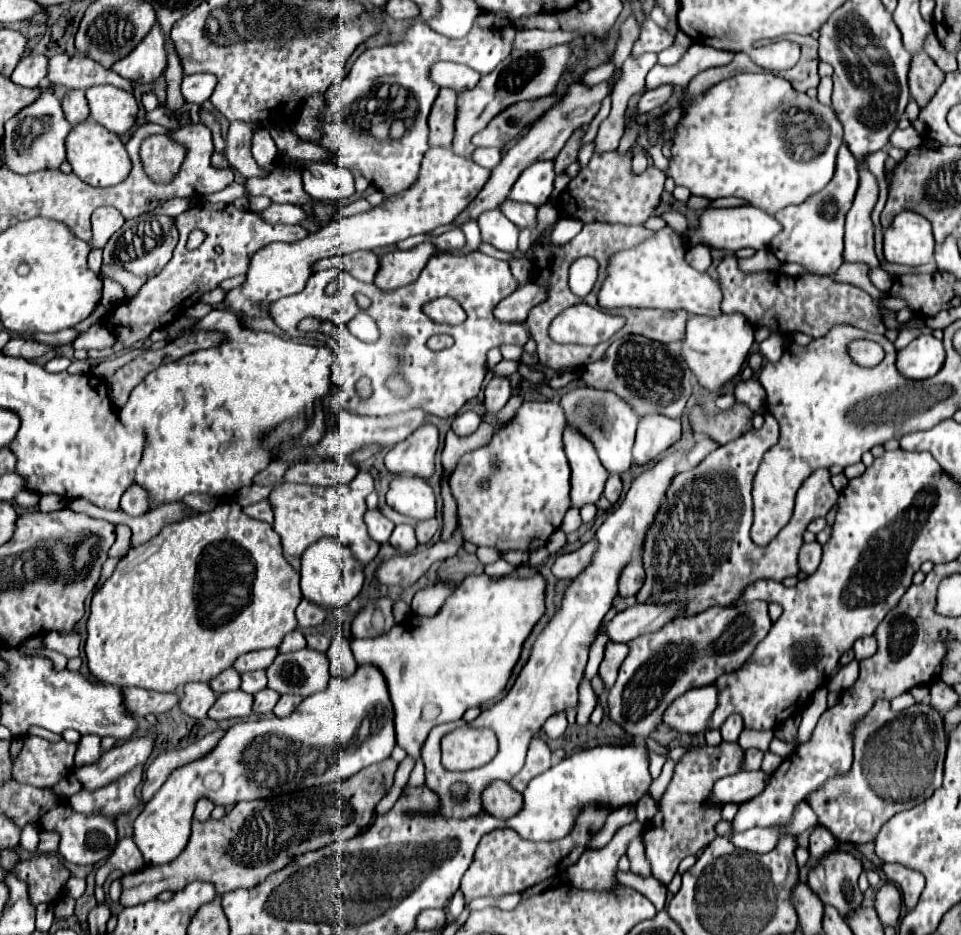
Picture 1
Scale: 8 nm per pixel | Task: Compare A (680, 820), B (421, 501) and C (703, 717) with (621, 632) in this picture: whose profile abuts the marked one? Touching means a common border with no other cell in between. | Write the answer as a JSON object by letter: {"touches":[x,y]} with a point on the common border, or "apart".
{"A":"apart","B":"apart","C":"apart"}

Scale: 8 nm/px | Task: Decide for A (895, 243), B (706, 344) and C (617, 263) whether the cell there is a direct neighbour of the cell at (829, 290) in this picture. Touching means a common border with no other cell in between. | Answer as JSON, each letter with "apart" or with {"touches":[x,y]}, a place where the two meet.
{"A":"apart","B":{"touches":[744,317]},"C":{"touches":[722,296]}}

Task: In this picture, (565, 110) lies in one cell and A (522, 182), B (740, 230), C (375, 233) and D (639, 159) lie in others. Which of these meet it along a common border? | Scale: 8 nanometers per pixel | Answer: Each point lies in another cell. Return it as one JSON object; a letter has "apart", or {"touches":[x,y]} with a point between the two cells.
{"A":{"touches":[524,169]},"B":"apart","C":{"touches":[474,197]},"D":"apart"}

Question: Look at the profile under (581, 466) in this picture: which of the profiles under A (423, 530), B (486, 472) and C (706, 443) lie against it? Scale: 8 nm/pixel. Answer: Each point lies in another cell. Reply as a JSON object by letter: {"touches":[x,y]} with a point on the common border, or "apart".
{"A":"apart","B":{"touches":[568,465]},"C":"apart"}

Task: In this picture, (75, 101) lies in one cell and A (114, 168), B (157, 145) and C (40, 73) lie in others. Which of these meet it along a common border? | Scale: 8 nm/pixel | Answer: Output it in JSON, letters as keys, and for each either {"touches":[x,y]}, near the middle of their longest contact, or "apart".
{"A":{"touches":[81,121]},"B":"apart","C":"apart"}

